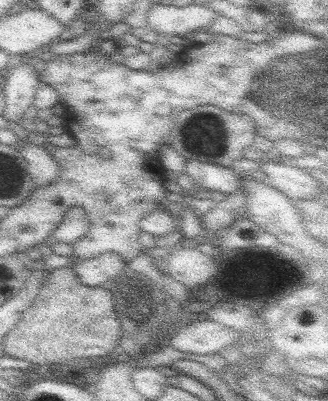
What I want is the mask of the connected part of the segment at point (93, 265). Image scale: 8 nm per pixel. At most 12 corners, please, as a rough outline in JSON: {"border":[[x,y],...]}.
{"border":[[106,253],[74,267],[86,286],[100,286],[126,270],[129,261]]}

